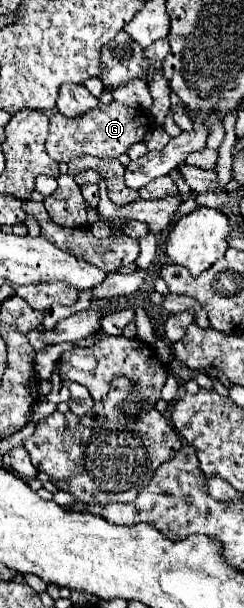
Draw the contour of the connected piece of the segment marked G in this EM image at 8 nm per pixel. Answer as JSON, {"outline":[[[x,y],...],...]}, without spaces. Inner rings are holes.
{"outline":[[[111,102],[109,106],[97,106],[79,118],[67,118],[59,112],[49,116],[49,138],[45,142],[47,154],[57,162],[71,162],[77,156],[95,158],[119,158],[129,150],[131,144],[141,142],[145,134],[153,128],[151,116],[135,108]]]}

